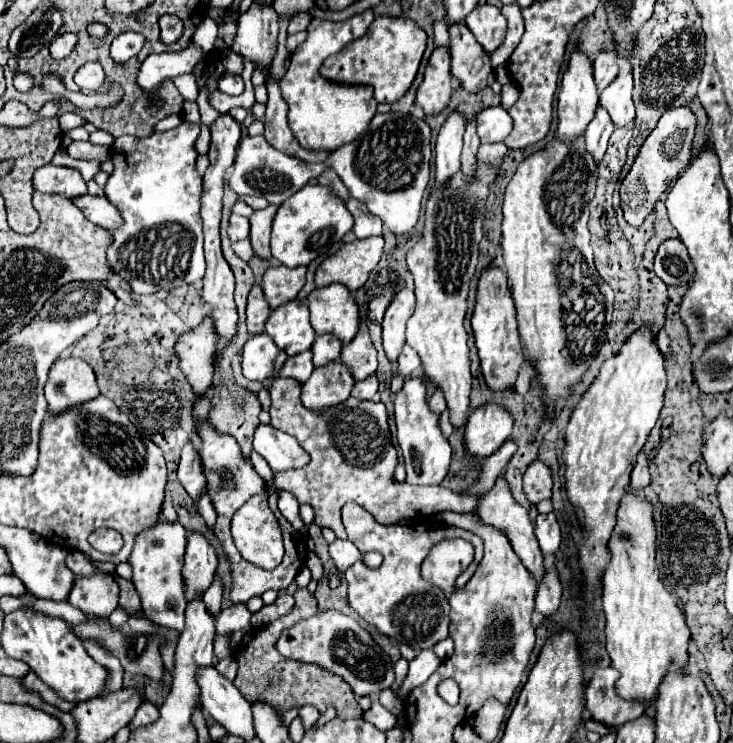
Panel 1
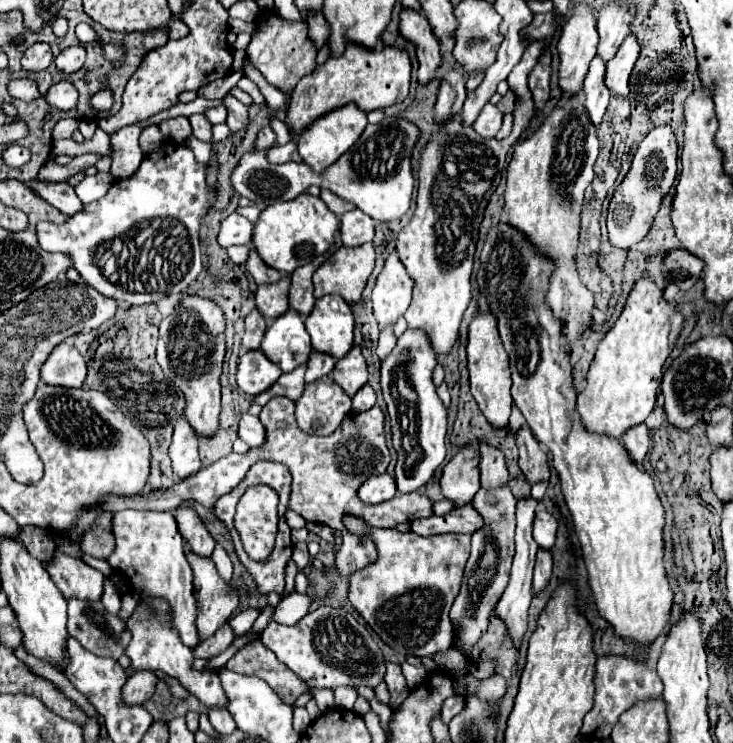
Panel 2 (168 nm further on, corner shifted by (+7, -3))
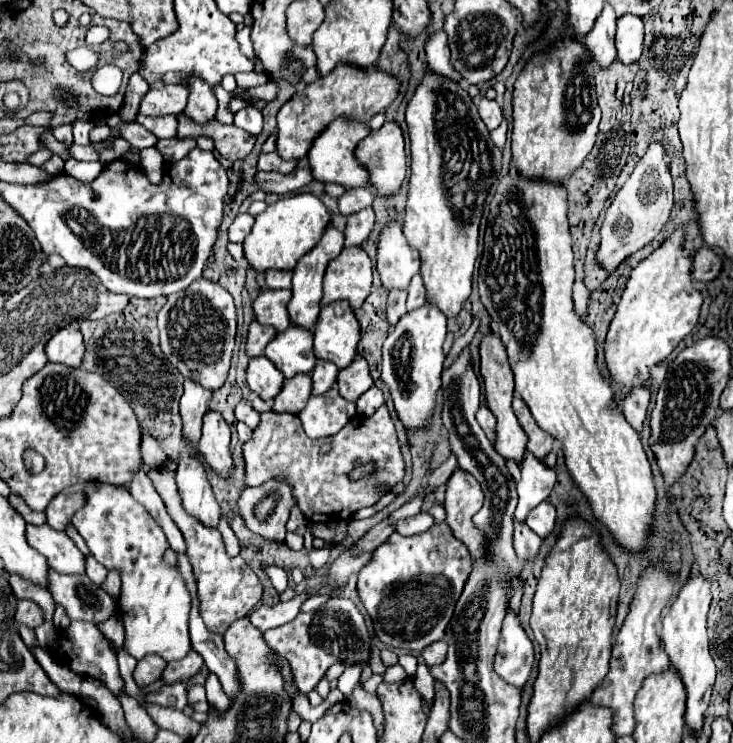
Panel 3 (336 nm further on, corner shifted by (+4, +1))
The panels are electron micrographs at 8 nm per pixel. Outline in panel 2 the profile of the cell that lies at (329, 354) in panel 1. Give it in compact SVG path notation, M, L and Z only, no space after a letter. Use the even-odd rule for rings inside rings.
M312 352L310 358L308 358L308 370L306 370L306 382L314 382L326 374L332 372L336 364L336 358L330 358L328 354L318 354L318 352Z

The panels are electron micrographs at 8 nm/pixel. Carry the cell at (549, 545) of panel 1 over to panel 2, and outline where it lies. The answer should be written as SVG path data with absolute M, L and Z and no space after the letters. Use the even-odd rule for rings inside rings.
M538 510L536 518L534 518L534 540L540 548L550 550L554 546L556 540L556 520L546 512L546 510Z

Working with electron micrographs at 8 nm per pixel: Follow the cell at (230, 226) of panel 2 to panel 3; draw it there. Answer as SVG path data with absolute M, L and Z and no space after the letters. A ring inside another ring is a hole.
M239 214L229 228L229 240L231 242L243 242L247 238L247 234L251 232L253 222L255 222L255 218L251 214Z

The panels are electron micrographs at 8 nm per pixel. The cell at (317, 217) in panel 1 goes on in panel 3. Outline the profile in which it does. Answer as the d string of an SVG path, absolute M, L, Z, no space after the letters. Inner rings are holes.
M309 192L297 194L297 196L287 196L271 206L267 206L267 210L255 218L255 226L243 242L245 258L247 258L249 266L255 272L267 272L269 268L293 270L297 260L319 242L329 220L331 220L331 214L325 208L325 204Z

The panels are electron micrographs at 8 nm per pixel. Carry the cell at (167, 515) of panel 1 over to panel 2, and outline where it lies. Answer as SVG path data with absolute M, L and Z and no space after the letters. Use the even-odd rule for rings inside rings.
M152 462L150 467L148 486L151 490L159 490L162 488L162 473L158 464L155 462Z

